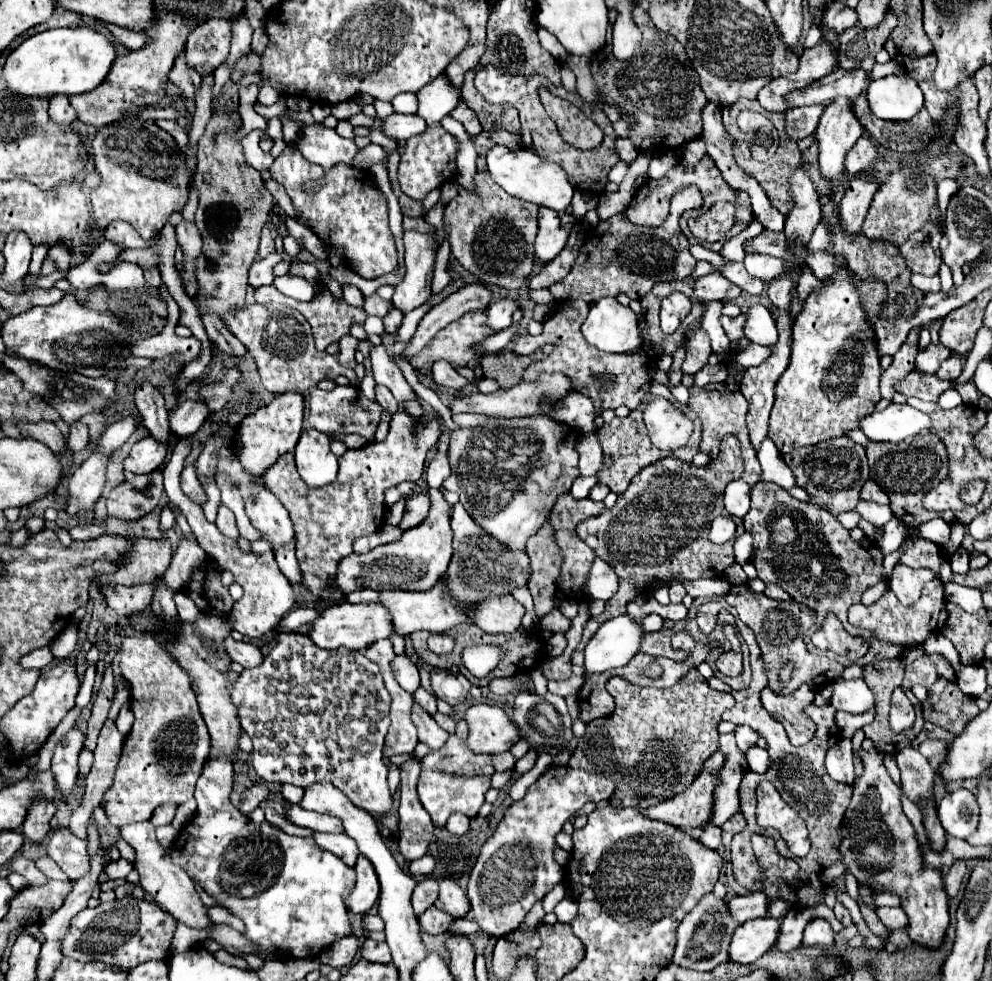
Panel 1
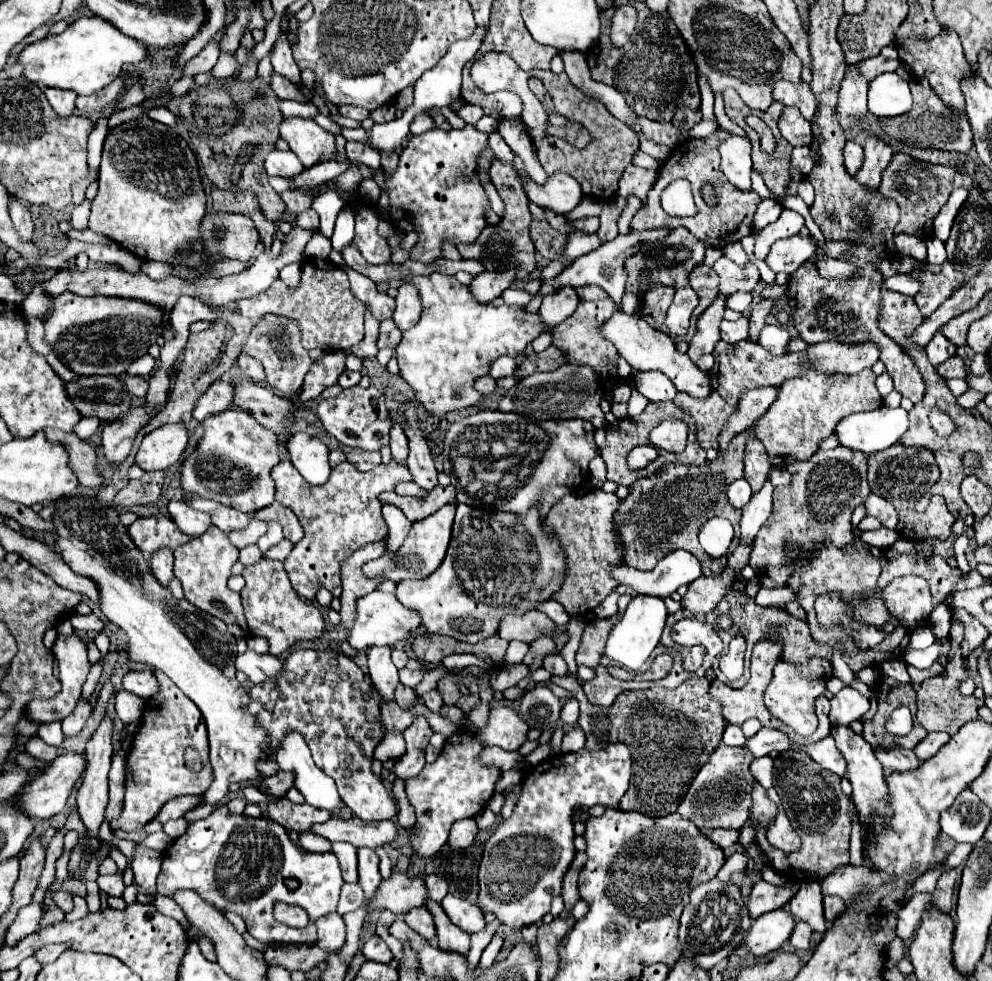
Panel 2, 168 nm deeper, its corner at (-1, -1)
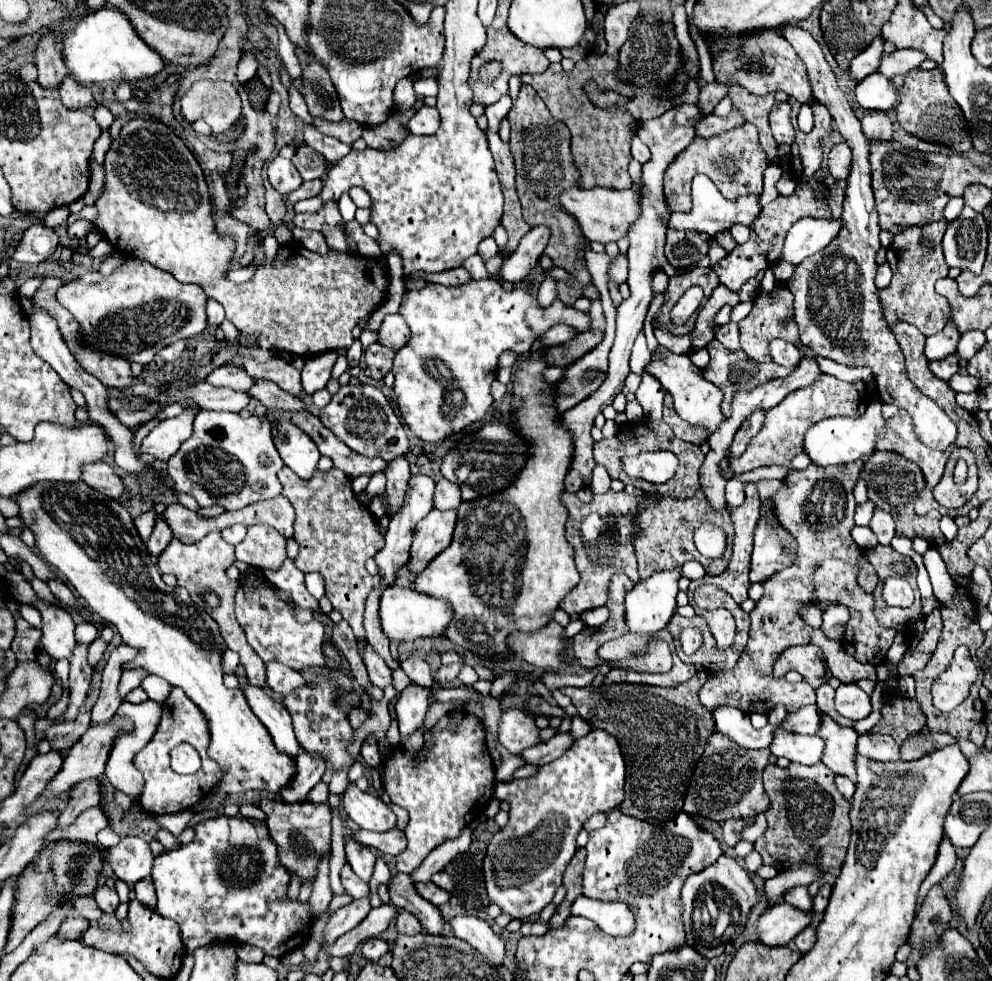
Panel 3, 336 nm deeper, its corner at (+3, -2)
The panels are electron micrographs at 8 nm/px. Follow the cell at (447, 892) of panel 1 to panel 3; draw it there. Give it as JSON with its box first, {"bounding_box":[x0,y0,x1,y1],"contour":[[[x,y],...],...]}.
{"bounding_box":[451,916,505,964],"contour":[[[457,916],[451,920],[453,934],[465,942],[469,942],[475,950],[479,950],[485,958],[489,958],[493,964],[503,964],[505,958],[505,942],[501,936],[497,936],[491,926],[473,916]]]}

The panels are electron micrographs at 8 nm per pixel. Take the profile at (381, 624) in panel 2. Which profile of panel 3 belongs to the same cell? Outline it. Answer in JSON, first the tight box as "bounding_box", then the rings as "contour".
{"bounding_box":[379,586,453,640],"contour":[[[401,586],[387,588],[381,596],[379,614],[381,614],[383,632],[391,640],[415,640],[415,638],[443,636],[445,630],[447,630],[447,624],[453,618],[453,610],[451,610],[447,600],[421,594],[421,592],[413,590],[411,586],[407,586],[407,588],[401,588]]]}

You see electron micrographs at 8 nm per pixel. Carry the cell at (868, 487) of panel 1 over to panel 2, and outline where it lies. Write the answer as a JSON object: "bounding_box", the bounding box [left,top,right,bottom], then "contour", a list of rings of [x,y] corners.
{"bounding_box":[865,493,897,529],"contour":[[[869,493],[869,497],[865,499],[865,509],[867,509],[867,515],[877,517],[887,529],[895,529],[897,511],[887,499],[883,499],[883,497],[875,495],[875,493]]]}

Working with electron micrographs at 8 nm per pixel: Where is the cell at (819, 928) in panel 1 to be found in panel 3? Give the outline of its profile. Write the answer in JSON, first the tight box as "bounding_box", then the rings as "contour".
{"bounding_box":[783,886,811,910],"contour":[[[795,886],[795,888],[789,888],[785,894],[783,894],[783,900],[801,908],[801,910],[811,910],[811,896],[807,892],[805,886]]]}

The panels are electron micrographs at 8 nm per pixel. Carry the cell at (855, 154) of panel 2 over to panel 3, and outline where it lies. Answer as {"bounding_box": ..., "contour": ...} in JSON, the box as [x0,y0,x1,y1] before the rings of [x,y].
{"bounding_box":[829,142,851,180],"contour":[[[841,142],[835,144],[829,152],[829,172],[835,180],[845,180],[849,176],[849,168],[851,168],[851,148]]]}

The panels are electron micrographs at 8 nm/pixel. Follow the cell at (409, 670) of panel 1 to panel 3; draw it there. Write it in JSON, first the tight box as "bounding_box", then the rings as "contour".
{"bounding_box":[401,656,433,688],"contour":[[[417,656],[403,658],[403,660],[401,660],[401,668],[403,668],[403,672],[405,672],[413,682],[431,688],[431,684],[433,684],[431,668],[429,668],[429,664],[427,664],[423,658],[417,658]]]}

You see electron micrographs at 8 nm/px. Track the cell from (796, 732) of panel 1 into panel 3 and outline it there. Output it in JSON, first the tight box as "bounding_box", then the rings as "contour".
{"bounding_box":[775,644,831,688],"contour":[[[815,644],[787,648],[775,664],[775,678],[783,678],[789,670],[803,674],[805,682],[809,682],[813,688],[819,688],[831,678],[831,672],[825,664],[823,650]]]}

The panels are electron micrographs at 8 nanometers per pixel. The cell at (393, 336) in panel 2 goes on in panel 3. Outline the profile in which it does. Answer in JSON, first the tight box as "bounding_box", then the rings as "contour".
{"bounding_box":[365,342,395,380],"contour":[[[379,342],[371,344],[365,350],[365,362],[367,362],[367,368],[371,370],[373,380],[383,380],[385,378],[385,374],[393,366],[393,356],[395,356],[395,352],[391,348],[379,344]]]}

